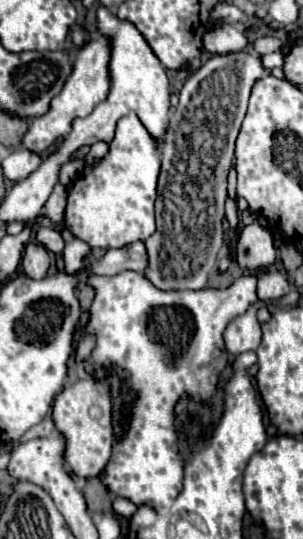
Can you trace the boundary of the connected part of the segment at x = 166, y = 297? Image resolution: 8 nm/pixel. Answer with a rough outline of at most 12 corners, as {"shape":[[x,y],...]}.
{"shape":[[90,277],[92,362],[140,397],[104,485],[170,511],[174,403],[208,399],[226,325],[258,301]]}

